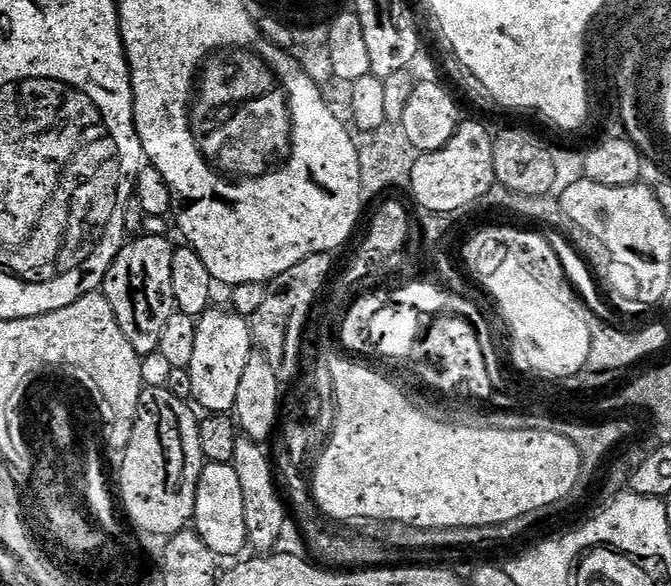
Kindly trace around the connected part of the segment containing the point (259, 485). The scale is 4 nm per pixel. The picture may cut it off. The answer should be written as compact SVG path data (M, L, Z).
M240 438L234 446L231 466L238 474L239 484L242 485L242 514L245 518L248 544L256 547L257 553L271 553L284 532L284 516L286 520L286 500L278 487L273 457L266 451L263 443Z

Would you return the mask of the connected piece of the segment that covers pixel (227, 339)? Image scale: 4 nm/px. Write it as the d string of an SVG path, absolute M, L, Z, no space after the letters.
M213 307L196 320L194 334L194 354L190 357L190 366L186 369L188 384L192 387L191 399L201 404L208 414L228 414L236 407L238 385L242 382L242 373L246 362L254 354L252 330L247 319L236 312L223 312Z

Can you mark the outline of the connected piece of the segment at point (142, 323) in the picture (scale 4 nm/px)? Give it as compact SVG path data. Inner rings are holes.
M143 234L129 239L108 267L102 285L104 296L110 302L110 310L114 310L114 318L118 318L122 334L126 334L126 342L134 346L141 358L148 358L151 352L153 355L159 349L162 326L166 326L176 303L174 281L170 279L174 244L170 241L168 236Z

